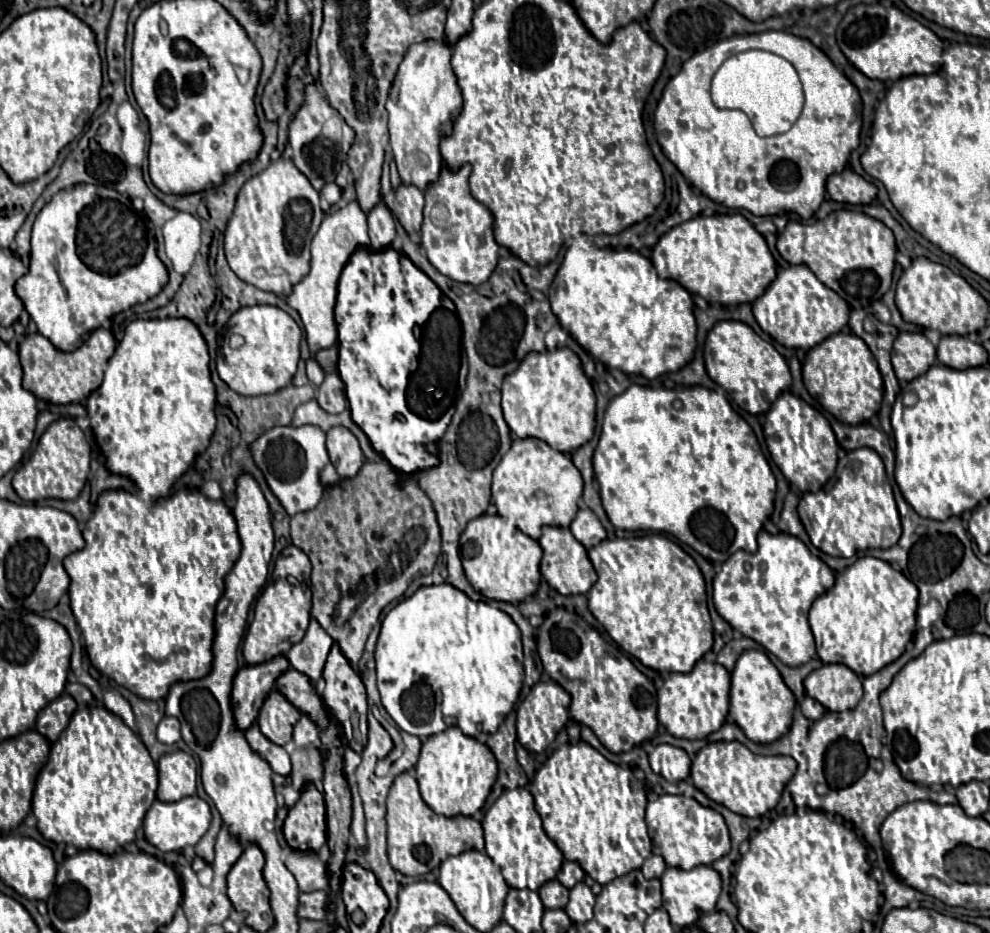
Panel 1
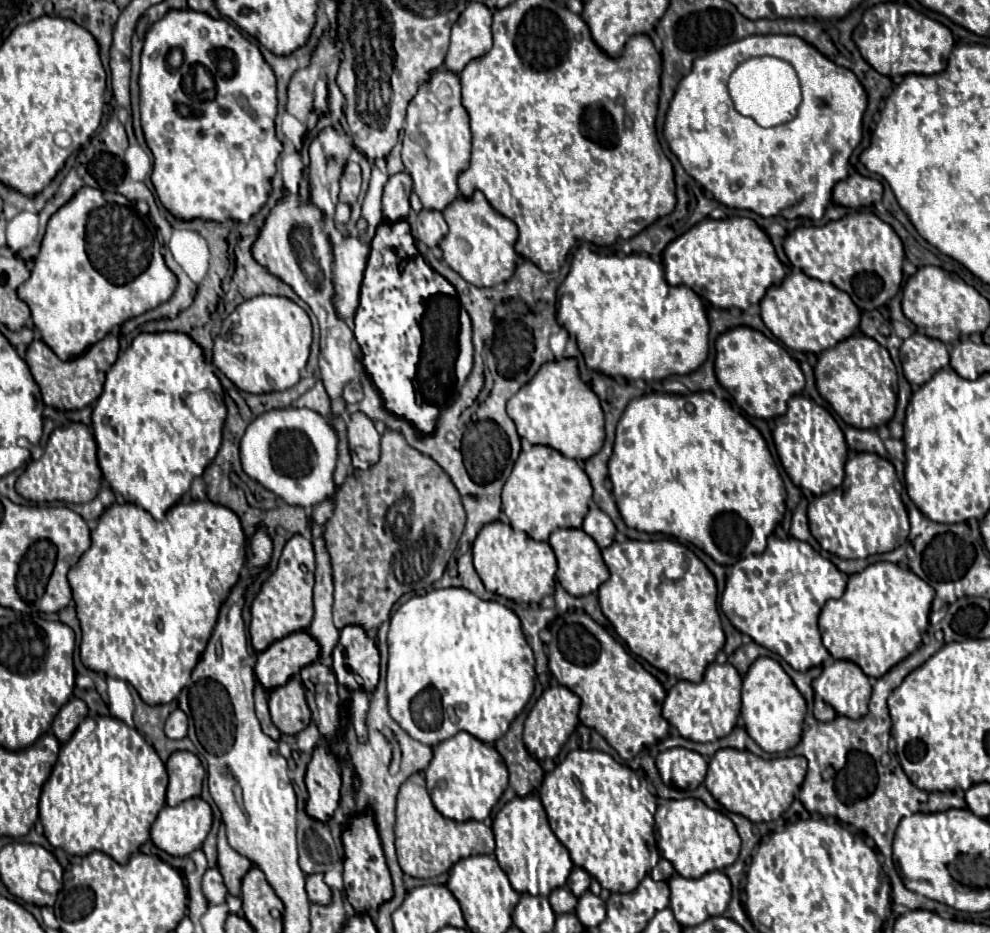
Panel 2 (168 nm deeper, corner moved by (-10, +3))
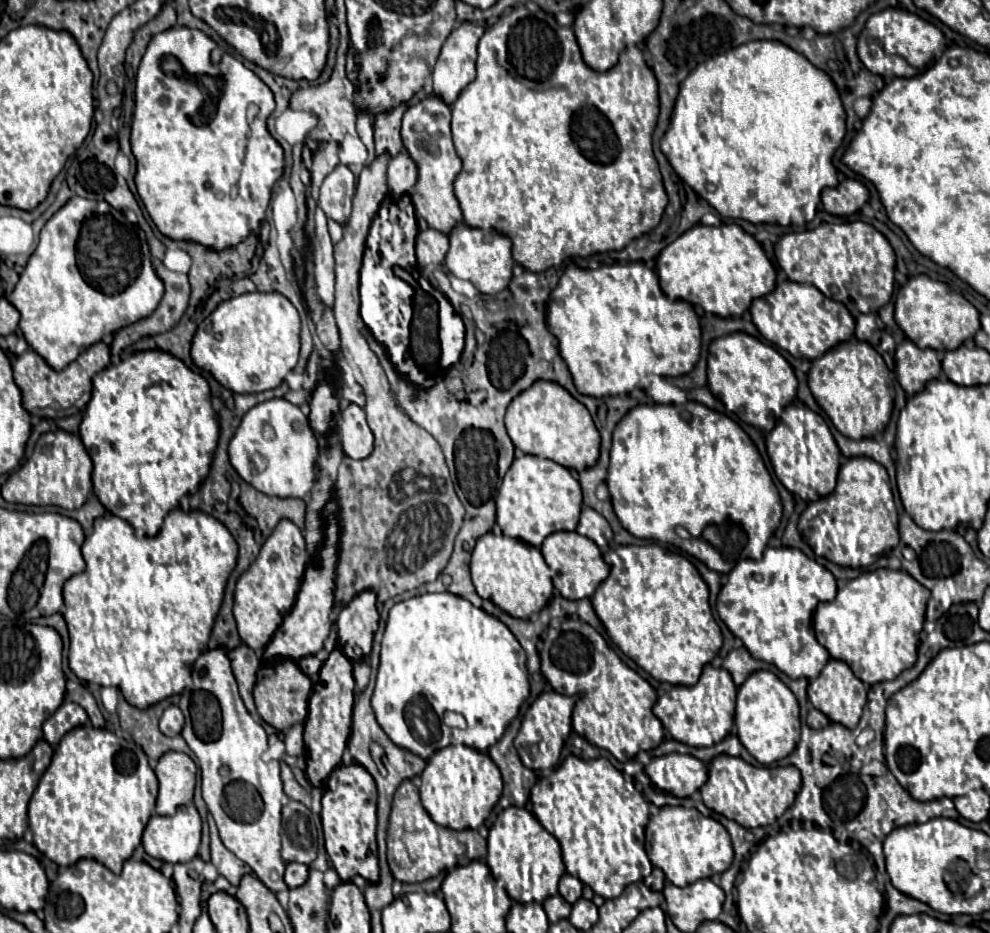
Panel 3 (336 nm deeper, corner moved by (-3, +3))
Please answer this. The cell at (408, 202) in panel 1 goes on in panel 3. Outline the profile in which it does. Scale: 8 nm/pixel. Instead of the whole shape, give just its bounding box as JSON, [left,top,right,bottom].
[416,230,448,268]

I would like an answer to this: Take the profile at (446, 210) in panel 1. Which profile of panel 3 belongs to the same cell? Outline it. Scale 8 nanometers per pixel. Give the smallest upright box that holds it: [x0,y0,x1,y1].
[444,224,512,296]

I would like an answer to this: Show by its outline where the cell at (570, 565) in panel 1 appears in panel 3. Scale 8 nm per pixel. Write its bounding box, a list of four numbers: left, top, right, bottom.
[542,532,610,600]

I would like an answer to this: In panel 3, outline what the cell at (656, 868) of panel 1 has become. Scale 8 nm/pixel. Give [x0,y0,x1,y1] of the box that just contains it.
[644,868,666,892]

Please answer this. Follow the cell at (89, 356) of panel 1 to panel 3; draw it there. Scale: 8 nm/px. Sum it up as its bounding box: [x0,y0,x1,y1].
[14,342,110,418]

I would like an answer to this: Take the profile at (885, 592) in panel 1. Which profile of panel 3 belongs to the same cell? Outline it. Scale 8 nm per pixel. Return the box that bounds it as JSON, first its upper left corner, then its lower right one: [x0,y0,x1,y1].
[814,568,930,684]

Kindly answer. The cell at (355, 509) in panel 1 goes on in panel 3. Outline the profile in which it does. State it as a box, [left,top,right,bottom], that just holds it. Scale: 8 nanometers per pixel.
[334,152,464,608]

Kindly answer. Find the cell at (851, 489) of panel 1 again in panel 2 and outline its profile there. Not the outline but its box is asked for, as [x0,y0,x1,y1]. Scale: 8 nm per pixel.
[809,452,909,558]

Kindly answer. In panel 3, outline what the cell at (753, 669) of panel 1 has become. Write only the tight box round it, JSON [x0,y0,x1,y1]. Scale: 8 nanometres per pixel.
[736,670,800,764]

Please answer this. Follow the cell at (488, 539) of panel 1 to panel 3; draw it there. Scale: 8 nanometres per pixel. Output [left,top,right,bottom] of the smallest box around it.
[472,532,552,618]

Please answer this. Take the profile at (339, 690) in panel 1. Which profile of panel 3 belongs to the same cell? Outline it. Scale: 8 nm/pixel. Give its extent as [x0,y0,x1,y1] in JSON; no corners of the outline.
[338,590,378,660]

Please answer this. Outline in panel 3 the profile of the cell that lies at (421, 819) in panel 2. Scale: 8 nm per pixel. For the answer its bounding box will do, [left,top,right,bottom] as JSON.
[387,780,487,882]

